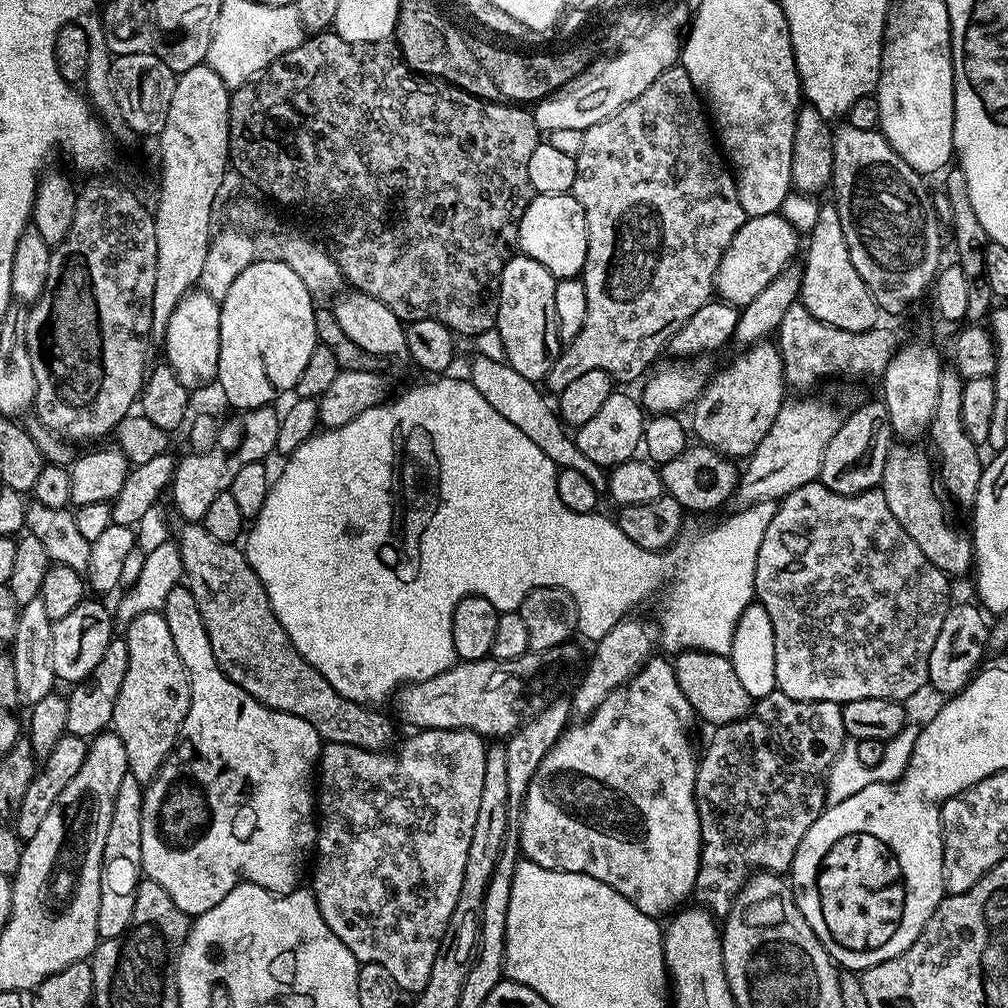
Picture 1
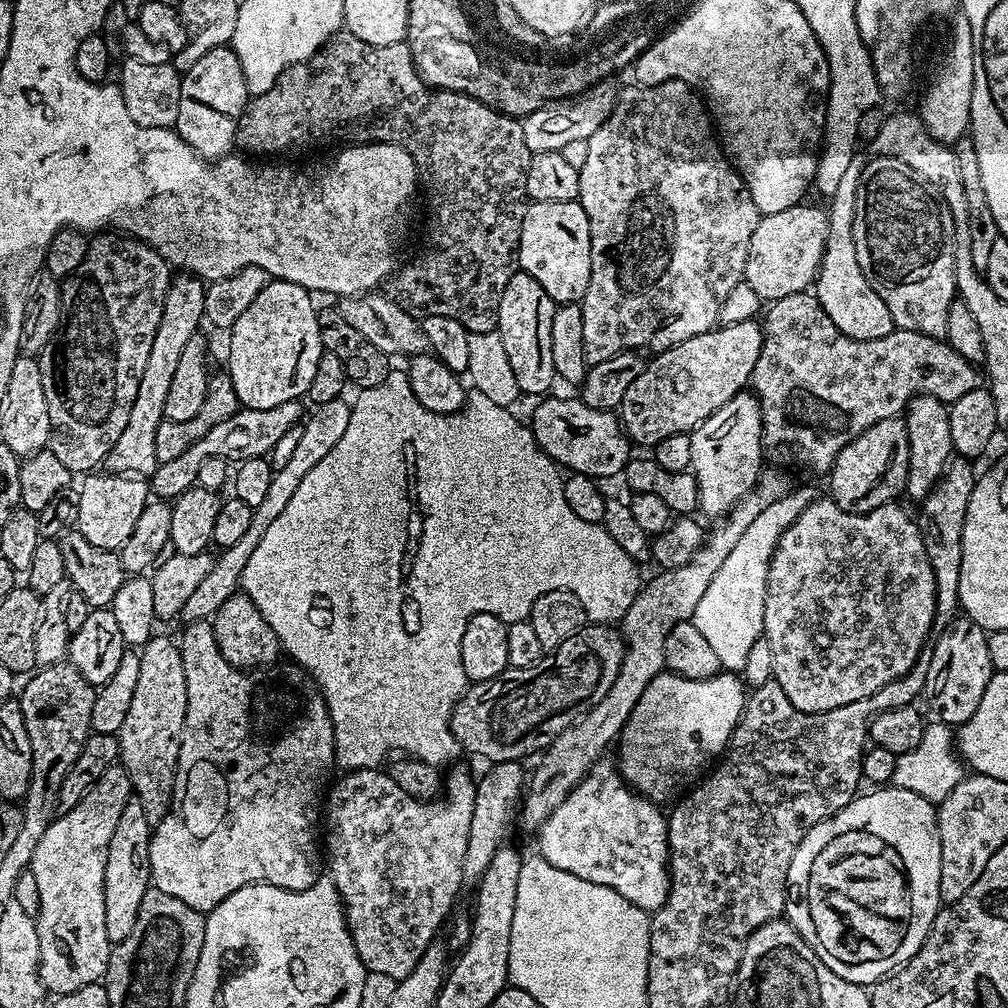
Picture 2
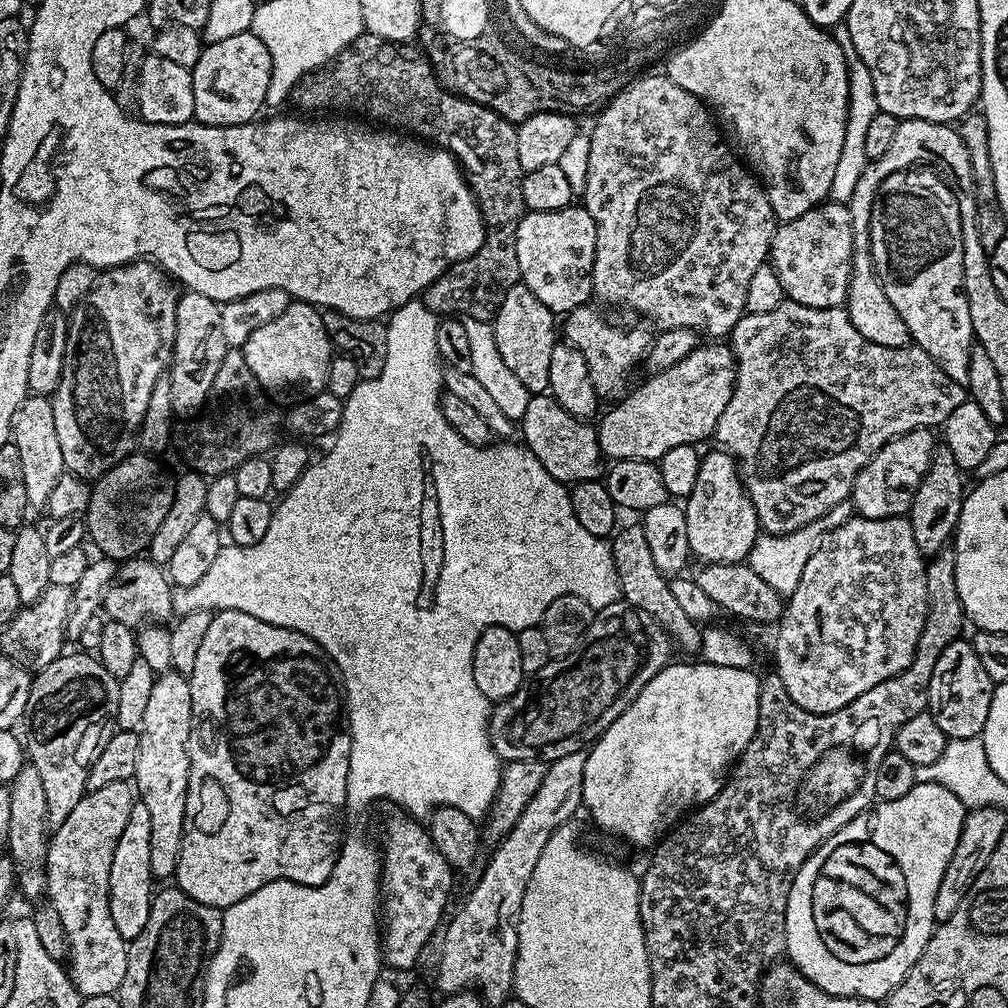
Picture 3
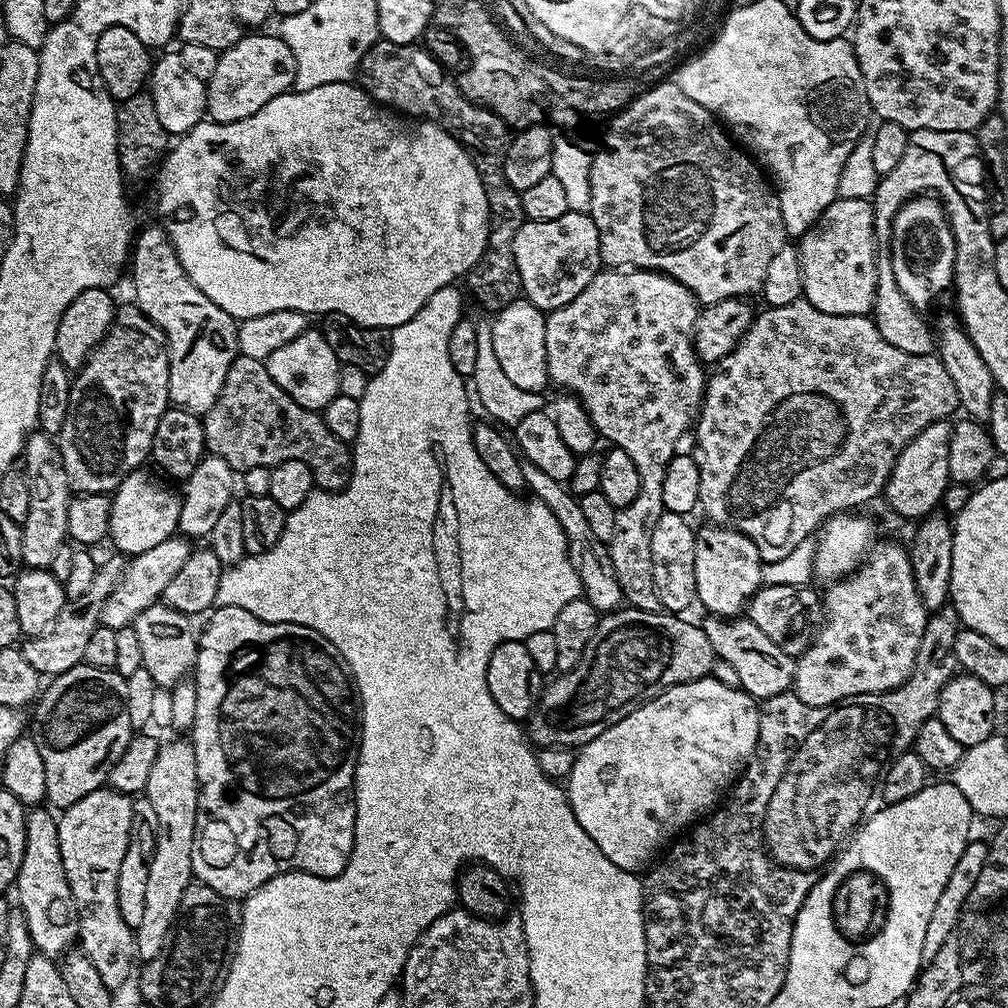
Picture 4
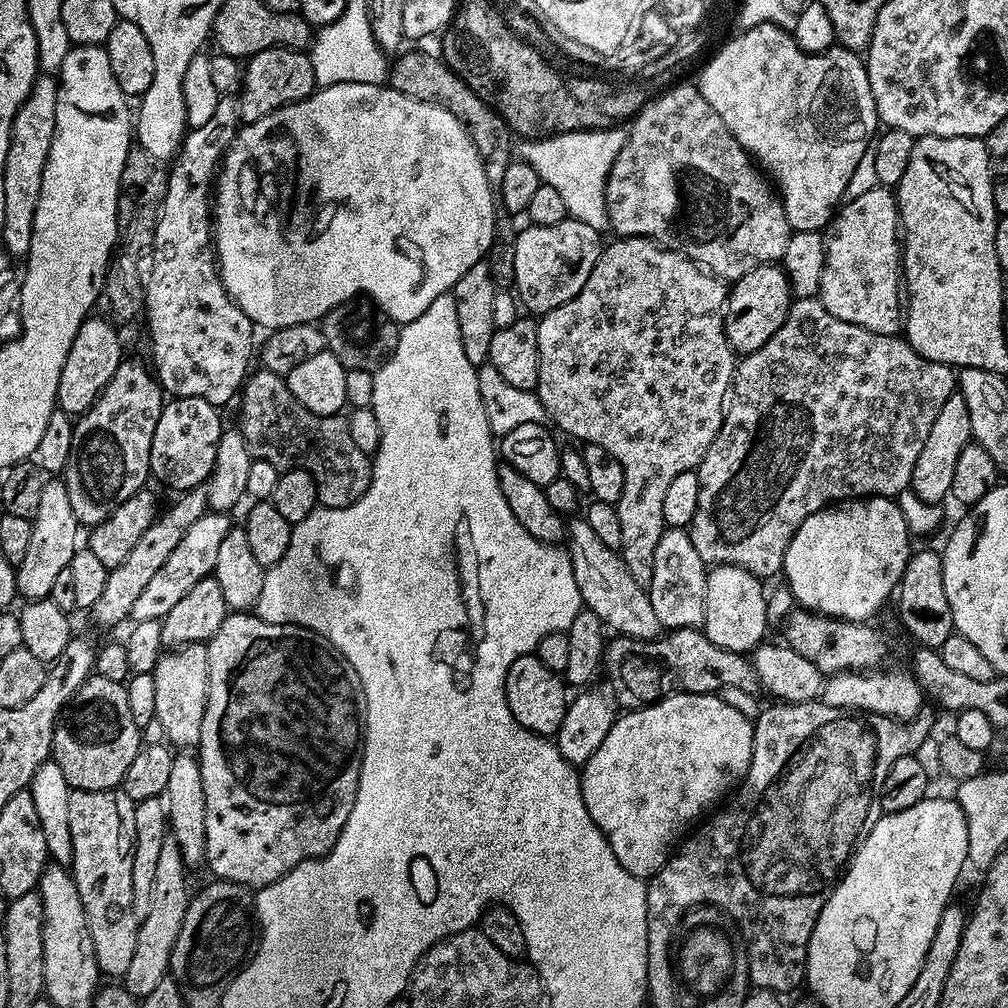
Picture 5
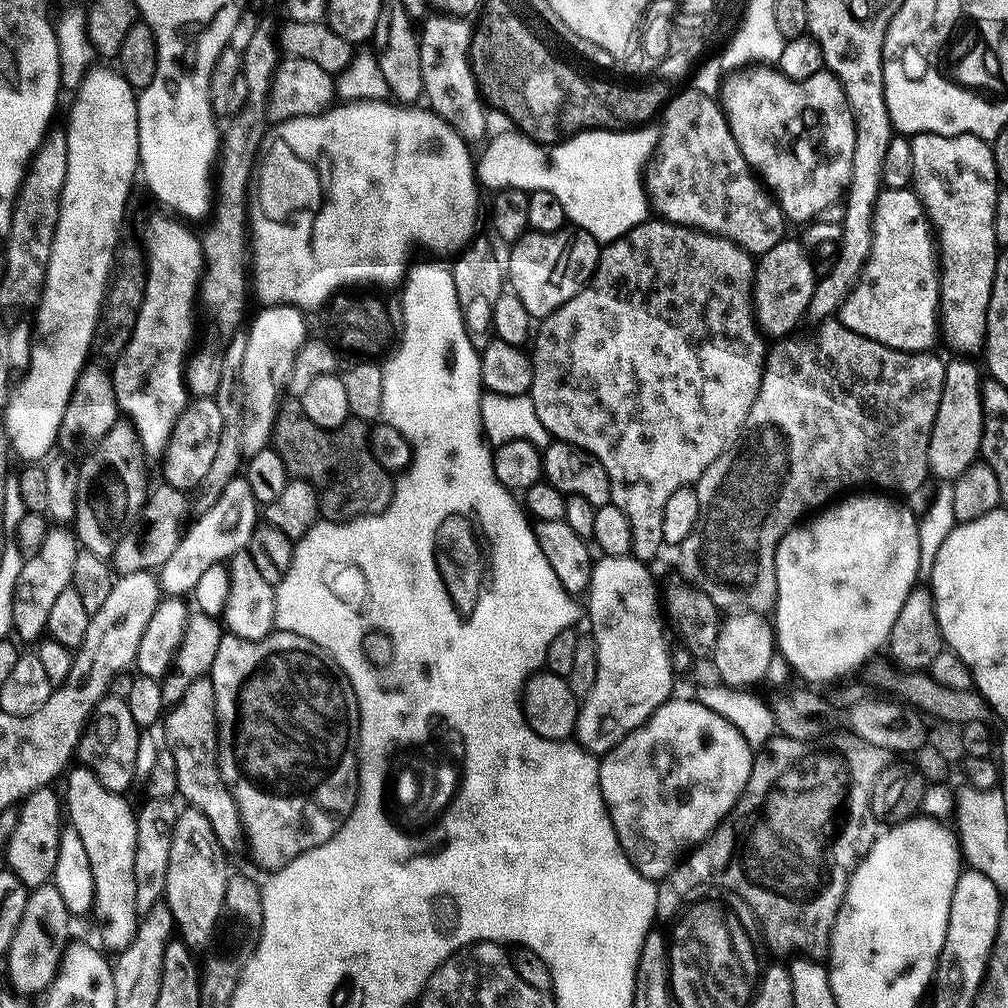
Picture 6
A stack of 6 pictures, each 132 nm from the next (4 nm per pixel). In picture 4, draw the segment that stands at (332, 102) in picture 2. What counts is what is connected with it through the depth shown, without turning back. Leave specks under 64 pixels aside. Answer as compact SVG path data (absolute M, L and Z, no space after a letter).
M380 38L373 44L372 49L360 59L358 69L359 79L362 81L362 87L377 104L387 106L397 113L403 114L408 118L418 120L429 120L430 123L436 124L440 128L445 128L454 139L459 140L465 148L468 149L472 161L476 163L478 174L484 183L486 198L488 199L489 213L496 214L500 212L500 217L493 219L490 224L488 234L488 245L482 254L482 258L476 264L476 267L468 273L466 283L472 291L472 296L484 308L489 308L492 314L501 312L510 302L521 299L522 289L520 287L520 275L516 259L512 253L512 243L518 234L518 230L524 225L524 211L520 201L520 193L506 182L504 177L504 163L506 162L506 150L510 139L510 129L504 121L492 113L490 108L484 108L474 101L468 100L460 93L460 87L456 85L455 80L448 75L446 69L439 64L435 56L428 51L427 47L417 46L416 44L395 44L389 40Z

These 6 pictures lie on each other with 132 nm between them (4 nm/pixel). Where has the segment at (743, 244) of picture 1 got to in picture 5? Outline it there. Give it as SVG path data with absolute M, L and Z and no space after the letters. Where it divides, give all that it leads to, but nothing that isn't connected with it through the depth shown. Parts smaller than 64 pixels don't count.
M877 186L866 190L866 194L862 194L858 198L841 203L838 211L833 215L828 227L823 229L824 237L824 265L822 266L822 274L820 275L820 295L819 300L824 304L824 309L830 314L834 314L834 318L842 318L842 322L850 322L854 326L862 326L866 330L870 330L874 334L886 334L887 336L897 335L902 328L902 240L898 235L900 232L900 213L896 210L896 198L891 188Z

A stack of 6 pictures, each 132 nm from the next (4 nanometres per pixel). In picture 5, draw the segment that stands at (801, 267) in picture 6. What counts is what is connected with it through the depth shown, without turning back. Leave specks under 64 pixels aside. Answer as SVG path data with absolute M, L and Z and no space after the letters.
M779 263L758 266L741 280L735 281L728 293L724 317L724 333L733 352L747 354L766 346L766 342L774 338L778 326L786 322L793 299L792 284Z

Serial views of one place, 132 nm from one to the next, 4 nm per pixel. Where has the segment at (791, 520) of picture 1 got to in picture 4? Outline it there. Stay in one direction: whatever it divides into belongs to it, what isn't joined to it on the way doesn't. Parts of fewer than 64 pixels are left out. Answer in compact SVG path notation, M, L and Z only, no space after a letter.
M882 540L869 547L855 571L829 583L825 587L828 589L823 589L822 623L806 651L801 652L795 661L796 672L791 685L794 695L806 702L806 706L831 709L840 701L849 700L851 696L888 692L906 682L914 670L918 642L922 642L922 630L926 630L930 612L918 594L909 549L892 540Z

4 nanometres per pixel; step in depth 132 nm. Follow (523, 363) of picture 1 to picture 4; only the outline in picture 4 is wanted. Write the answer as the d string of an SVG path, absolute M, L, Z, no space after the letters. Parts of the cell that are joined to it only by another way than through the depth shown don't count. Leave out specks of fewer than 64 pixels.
M521 298L519 300L515 300L514 302L510 302L507 304L501 312L495 313L494 319L491 321L491 328L493 334L493 344L494 344L494 351L495 357L498 358L499 365L502 366L502 371L506 374L507 378L510 378L511 382L514 382L515 386L518 386L521 390L532 391L543 393L545 391L544 387L549 387L550 381L548 378L548 363L546 362L546 316L543 311L539 308L535 308L528 299Z

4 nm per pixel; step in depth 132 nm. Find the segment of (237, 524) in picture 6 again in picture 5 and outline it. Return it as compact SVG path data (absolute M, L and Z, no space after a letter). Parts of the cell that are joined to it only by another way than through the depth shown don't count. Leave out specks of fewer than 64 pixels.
M205 512L186 534L178 546L174 546L174 552L170 558L166 558L158 574L150 578L150 582L142 589L142 594L138 594L132 607L131 619L138 620L158 620L163 621L166 614L170 614L170 609L198 582L206 576L213 575L216 563L218 562L218 546L222 544L222 538L226 538L230 527L229 517L222 512Z

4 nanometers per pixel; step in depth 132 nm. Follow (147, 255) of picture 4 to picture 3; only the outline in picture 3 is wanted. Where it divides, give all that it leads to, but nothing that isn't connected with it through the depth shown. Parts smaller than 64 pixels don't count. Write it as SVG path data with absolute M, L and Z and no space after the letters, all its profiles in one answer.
M185 291L177 299L175 346L168 370L171 408L177 417L192 418L203 409L208 400L210 386L213 385L214 377L228 352L228 343L223 337L220 309L217 301L197 292Z

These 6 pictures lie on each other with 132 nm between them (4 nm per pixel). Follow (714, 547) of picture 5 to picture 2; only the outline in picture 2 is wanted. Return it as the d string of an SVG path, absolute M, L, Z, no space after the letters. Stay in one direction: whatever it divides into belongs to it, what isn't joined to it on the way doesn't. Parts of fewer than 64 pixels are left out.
M808 290L771 301L763 313L762 327L764 341L750 388L760 404L764 450L767 459L776 466L797 464L808 472L827 474L842 446L854 442L874 422L899 417L913 396L933 396L951 406L962 394L970 394L970 390L982 384L981 369L943 339L901 328L873 340L855 340L842 334L830 322L830 314L822 310L816 295Z

